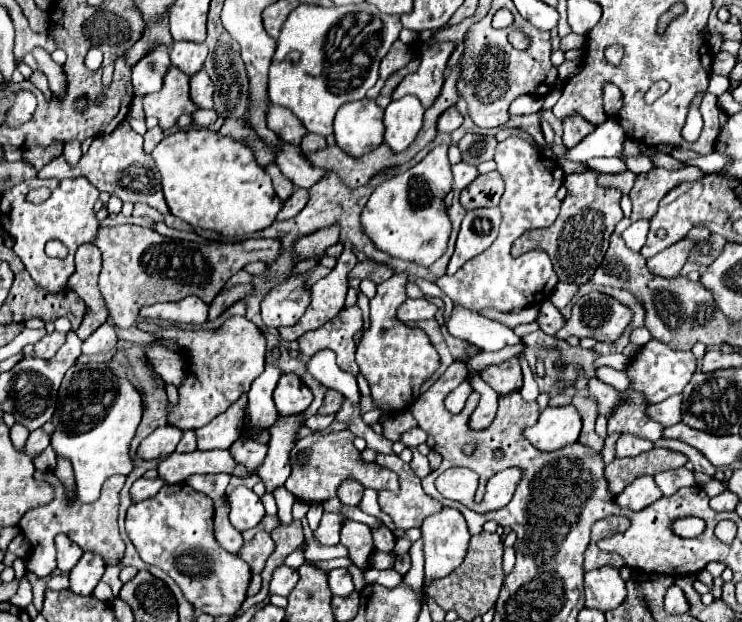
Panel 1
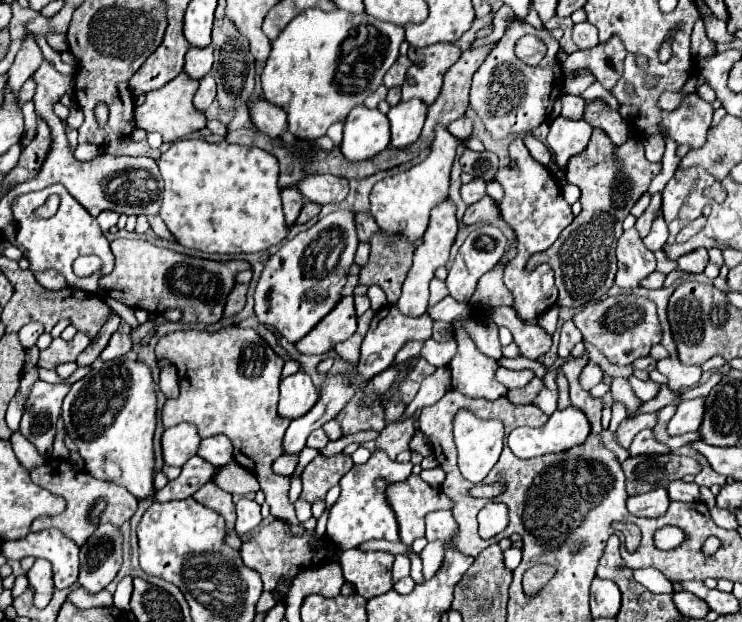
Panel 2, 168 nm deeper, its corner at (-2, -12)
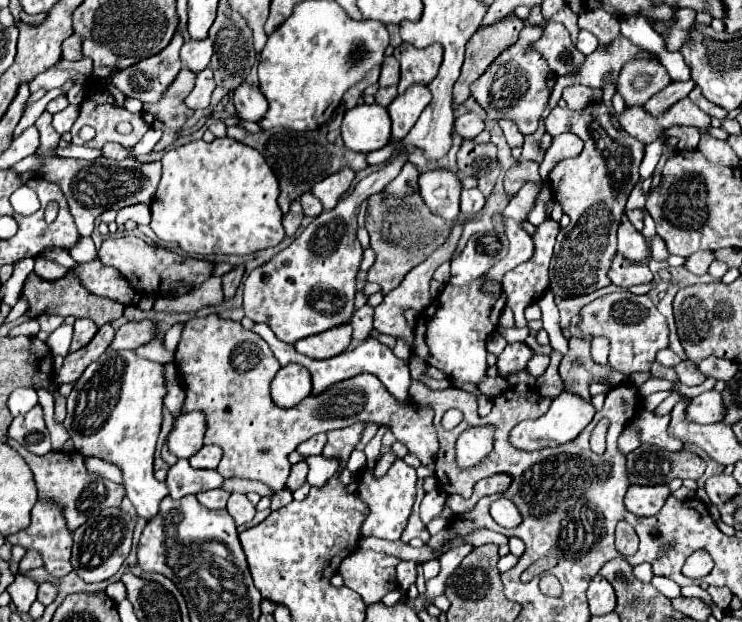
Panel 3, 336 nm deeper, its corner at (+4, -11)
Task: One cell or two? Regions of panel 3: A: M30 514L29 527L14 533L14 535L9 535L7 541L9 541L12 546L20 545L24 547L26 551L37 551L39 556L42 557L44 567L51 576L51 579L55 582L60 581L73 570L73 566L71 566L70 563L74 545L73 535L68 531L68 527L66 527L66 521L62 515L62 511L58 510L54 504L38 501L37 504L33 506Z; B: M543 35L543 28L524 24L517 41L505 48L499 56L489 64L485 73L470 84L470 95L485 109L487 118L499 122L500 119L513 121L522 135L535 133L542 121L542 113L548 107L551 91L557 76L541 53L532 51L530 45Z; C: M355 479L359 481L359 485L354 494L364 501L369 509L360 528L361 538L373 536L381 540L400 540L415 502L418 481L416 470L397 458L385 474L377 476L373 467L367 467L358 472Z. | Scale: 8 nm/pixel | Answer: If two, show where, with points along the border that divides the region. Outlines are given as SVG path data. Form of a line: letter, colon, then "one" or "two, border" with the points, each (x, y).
A: one
B: one
C: one

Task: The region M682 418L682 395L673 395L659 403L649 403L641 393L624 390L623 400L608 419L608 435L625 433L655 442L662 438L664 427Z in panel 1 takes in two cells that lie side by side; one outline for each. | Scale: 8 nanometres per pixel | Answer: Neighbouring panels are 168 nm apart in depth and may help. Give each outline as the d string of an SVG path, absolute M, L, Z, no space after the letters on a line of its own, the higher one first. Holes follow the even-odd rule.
M624 390L623 400L608 419L608 435L625 433L655 442L662 438L664 426L654 422L647 413L648 400L641 393Z
M673 395L659 403L649 403L647 413L649 418L664 427L677 424L682 418L682 395Z

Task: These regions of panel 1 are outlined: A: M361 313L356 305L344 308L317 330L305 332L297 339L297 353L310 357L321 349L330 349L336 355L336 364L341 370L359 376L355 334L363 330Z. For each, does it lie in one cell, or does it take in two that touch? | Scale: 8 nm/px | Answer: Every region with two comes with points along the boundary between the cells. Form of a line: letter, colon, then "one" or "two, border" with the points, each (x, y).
A: one

